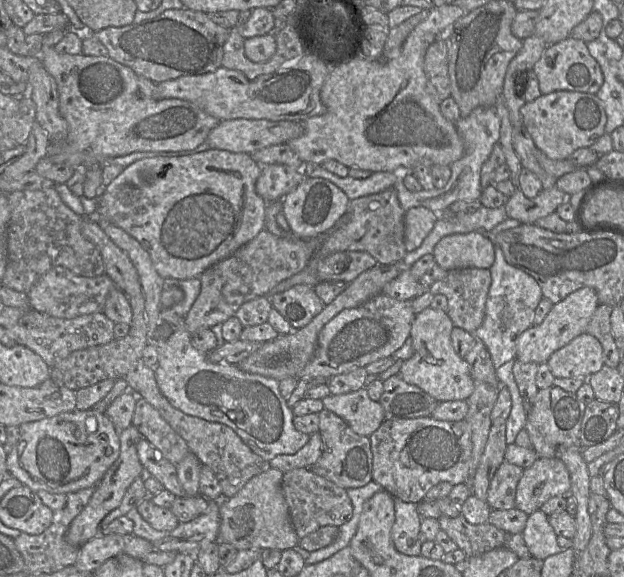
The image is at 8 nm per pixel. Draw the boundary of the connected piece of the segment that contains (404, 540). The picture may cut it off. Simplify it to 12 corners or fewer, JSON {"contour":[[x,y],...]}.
{"contour":[[393,497],[396,550],[421,555],[418,504]]}

